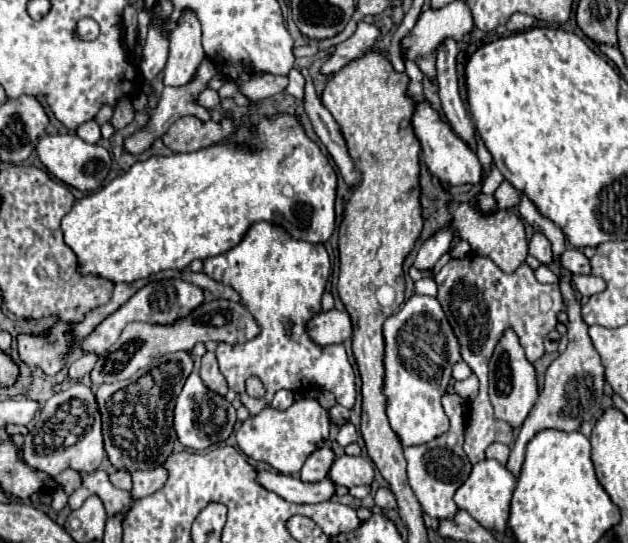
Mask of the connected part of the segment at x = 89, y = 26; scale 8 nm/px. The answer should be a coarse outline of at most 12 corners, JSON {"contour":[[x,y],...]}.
{"contour":[[95,20],[79,22],[77,32],[83,40],[95,40],[99,26]]}

